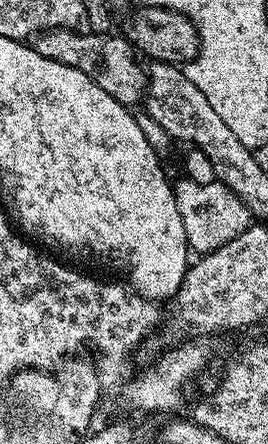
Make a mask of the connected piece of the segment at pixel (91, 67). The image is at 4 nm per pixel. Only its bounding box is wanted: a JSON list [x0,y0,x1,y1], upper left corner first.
[30,27,148,105]

